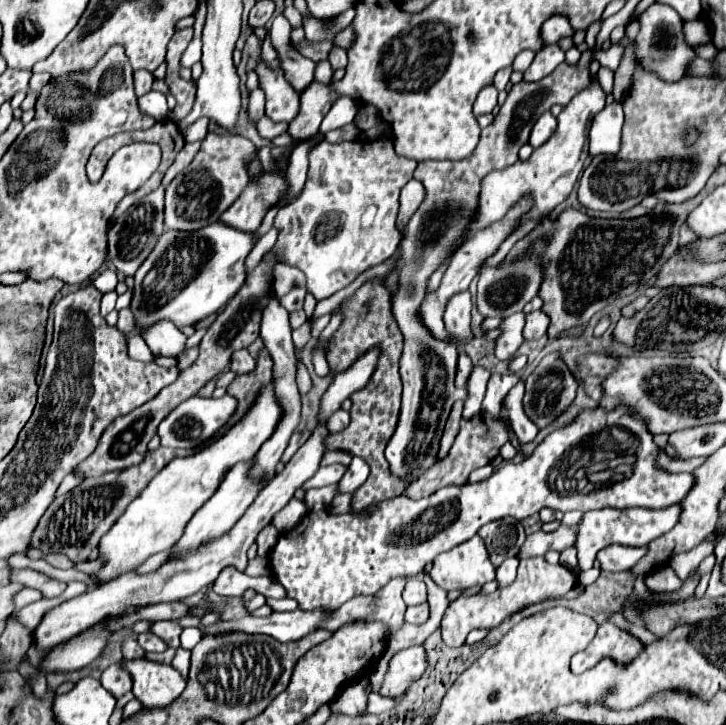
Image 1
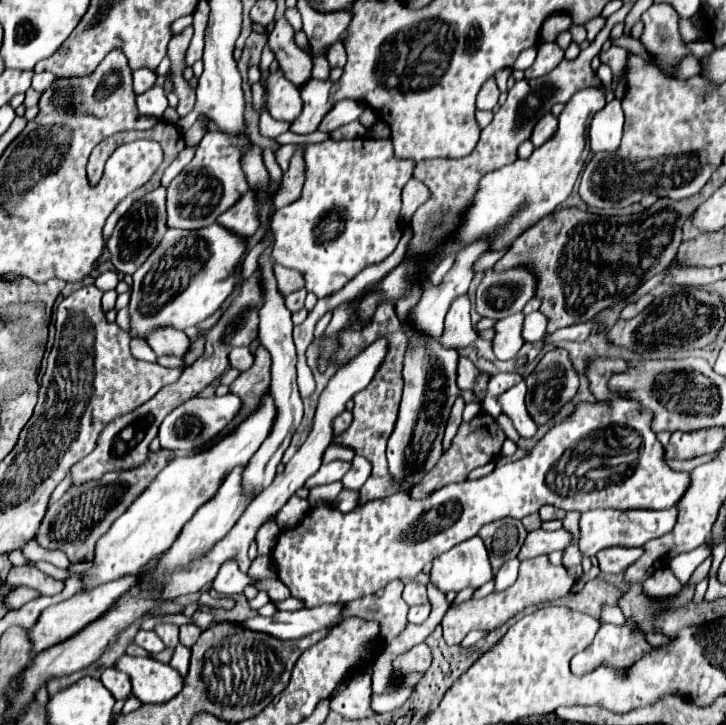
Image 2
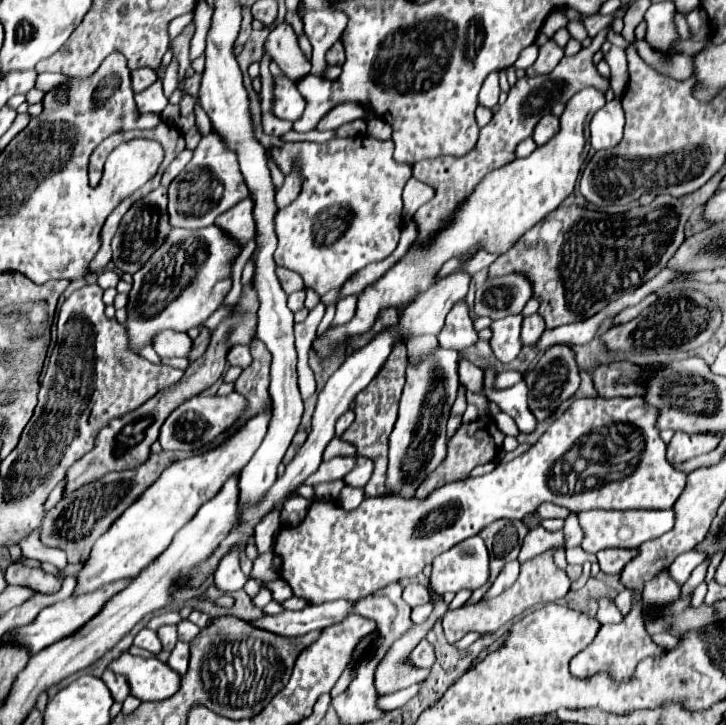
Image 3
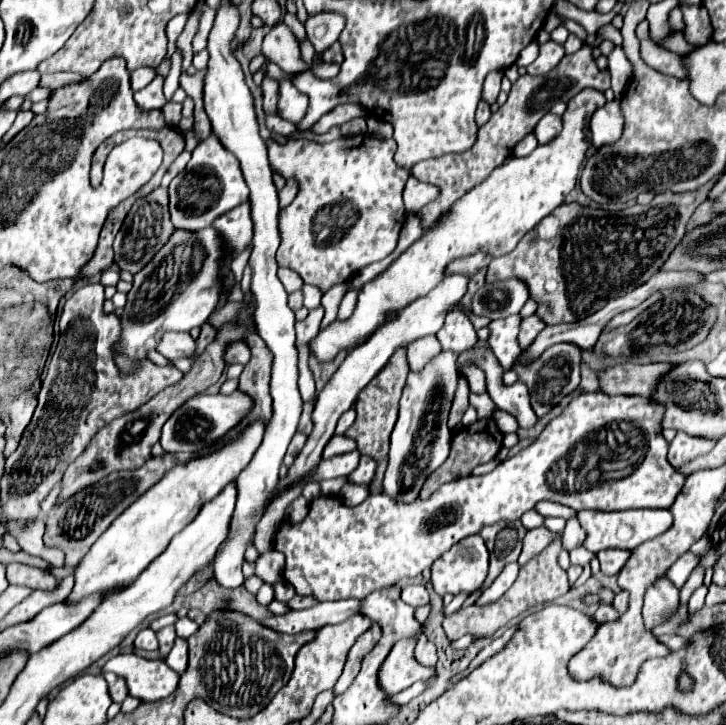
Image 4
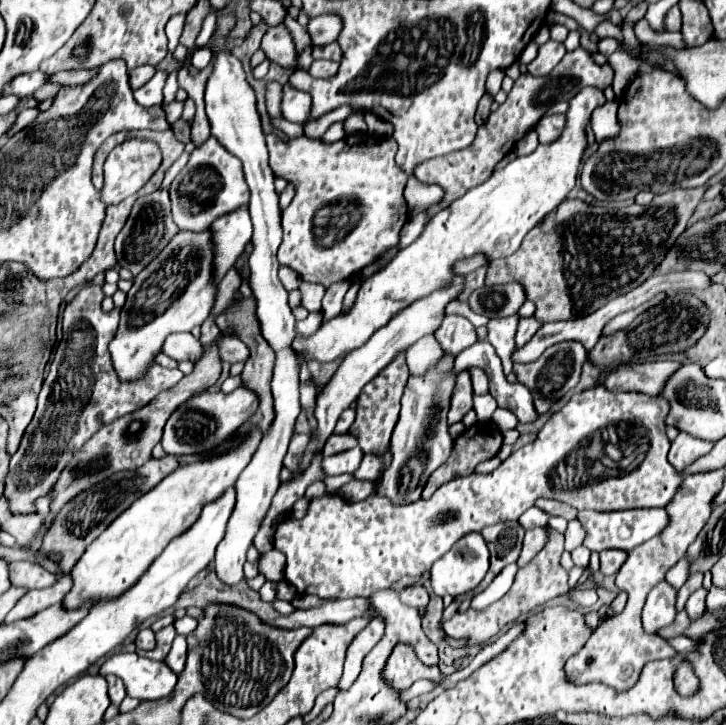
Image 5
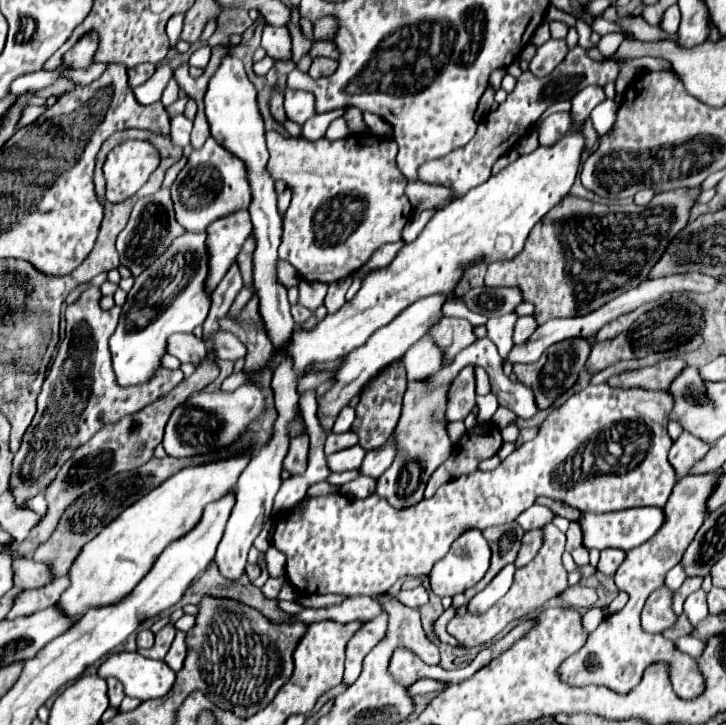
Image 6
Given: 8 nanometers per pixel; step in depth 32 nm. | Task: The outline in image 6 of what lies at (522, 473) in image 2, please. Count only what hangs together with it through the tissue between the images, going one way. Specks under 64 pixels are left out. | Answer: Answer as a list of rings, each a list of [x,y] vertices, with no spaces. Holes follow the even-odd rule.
[[[606,382],[602,384],[596,384],[596,386],[588,386],[576,394],[572,394],[562,406],[554,408],[546,420],[542,422],[538,434],[534,440],[530,442],[524,442],[520,448],[516,448],[506,460],[500,462],[498,468],[494,470],[488,470],[488,472],[474,472],[474,474],[468,474],[468,476],[460,476],[456,480],[450,480],[446,484],[442,484],[436,494],[428,500],[422,500],[420,504],[414,504],[410,508],[402,508],[402,510],[396,510],[392,508],[390,504],[386,504],[386,500],[382,500],[380,496],[376,494],[370,494],[368,498],[360,500],[360,498],[348,498],[344,494],[330,494],[330,496],[306,496],[300,504],[296,504],[292,510],[288,510],[286,514],[282,514],[278,520],[276,520],[276,526],[274,526],[274,536],[272,536],[272,544],[286,554],[286,576],[288,580],[300,590],[300,592],[316,592],[316,594],[344,594],[344,596],[374,596],[378,592],[388,592],[390,586],[398,580],[398,578],[404,578],[404,576],[424,576],[432,570],[432,566],[442,560],[446,556],[446,552],[450,550],[450,544],[454,542],[456,536],[460,536],[464,530],[468,528],[478,528],[478,530],[484,530],[488,526],[498,526],[498,524],[506,524],[506,522],[512,522],[520,512],[524,512],[526,508],[530,508],[536,500],[536,496],[548,496],[548,498],[554,498],[554,500],[560,500],[580,512],[592,512],[592,514],[604,514],[604,512],[614,512],[614,510],[626,510],[626,508],[636,508],[636,506],[664,506],[674,484],[678,482],[678,478],[674,476],[674,470],[670,468],[670,462],[668,462],[668,448],[672,446],[672,438],[668,436],[668,416],[674,408],[674,396],[668,392],[668,390],[644,390],[644,388],[614,388]]]

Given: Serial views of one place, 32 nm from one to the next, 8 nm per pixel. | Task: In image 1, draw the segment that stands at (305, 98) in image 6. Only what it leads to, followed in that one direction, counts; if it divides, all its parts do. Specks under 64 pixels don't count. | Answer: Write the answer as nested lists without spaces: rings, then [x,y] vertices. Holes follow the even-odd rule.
[[[258,64],[256,72],[260,76],[260,86],[266,92],[266,114],[274,122],[292,122],[300,109],[300,94],[290,86],[280,68],[272,70]]]

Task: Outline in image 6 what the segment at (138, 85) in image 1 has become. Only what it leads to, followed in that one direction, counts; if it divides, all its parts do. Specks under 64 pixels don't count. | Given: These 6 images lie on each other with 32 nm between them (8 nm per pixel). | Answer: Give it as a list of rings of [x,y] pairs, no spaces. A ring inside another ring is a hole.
[[[144,62],[144,64],[138,64],[138,66],[130,68],[130,70],[128,70],[130,86],[132,86],[132,88],[136,88],[138,84],[146,82],[146,80],[148,80],[148,78],[154,74],[154,68],[156,68],[156,66],[152,66],[152,64],[148,64],[148,62]]]

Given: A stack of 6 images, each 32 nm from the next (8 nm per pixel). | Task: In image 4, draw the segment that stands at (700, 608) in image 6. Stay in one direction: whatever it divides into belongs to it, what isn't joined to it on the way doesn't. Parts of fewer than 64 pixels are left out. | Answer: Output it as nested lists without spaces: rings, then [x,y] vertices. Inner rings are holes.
[[[700,586],[692,596],[690,596],[690,602],[688,602],[688,612],[694,614],[698,612],[702,606],[704,606],[704,598],[706,598],[706,586]]]

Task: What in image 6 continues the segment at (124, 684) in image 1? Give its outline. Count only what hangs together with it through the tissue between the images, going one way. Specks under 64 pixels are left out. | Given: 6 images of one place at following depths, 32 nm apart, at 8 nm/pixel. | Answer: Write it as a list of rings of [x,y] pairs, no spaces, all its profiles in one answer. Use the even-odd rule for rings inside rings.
[[[114,678],[108,680],[108,698],[110,698],[110,706],[112,708],[118,708],[120,702],[124,700],[124,690],[122,690],[122,684]]]

